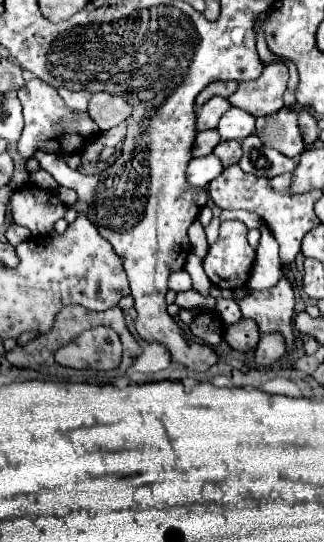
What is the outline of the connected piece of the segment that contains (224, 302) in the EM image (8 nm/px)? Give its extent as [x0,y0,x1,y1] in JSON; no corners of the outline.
[219,297,241,325]

